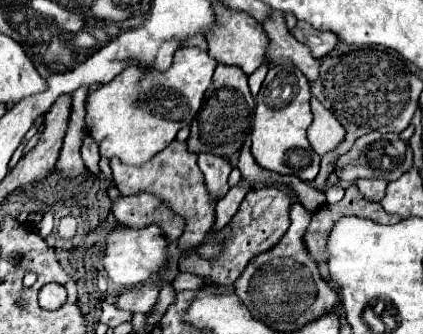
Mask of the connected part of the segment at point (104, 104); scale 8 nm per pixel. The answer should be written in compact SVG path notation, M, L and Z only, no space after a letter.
M179 47L173 55L173 65L167 71L145 71L143 67L129 65L125 67L113 81L101 85L99 89L91 91L87 97L87 115L85 115L85 127L87 133L97 141L103 157L119 157L127 165L143 165L149 161L155 153L163 151L169 141L175 139L177 131L181 127L187 127L193 117L197 115L203 95L211 83L213 71L217 61L209 57L207 51L199 47Z

